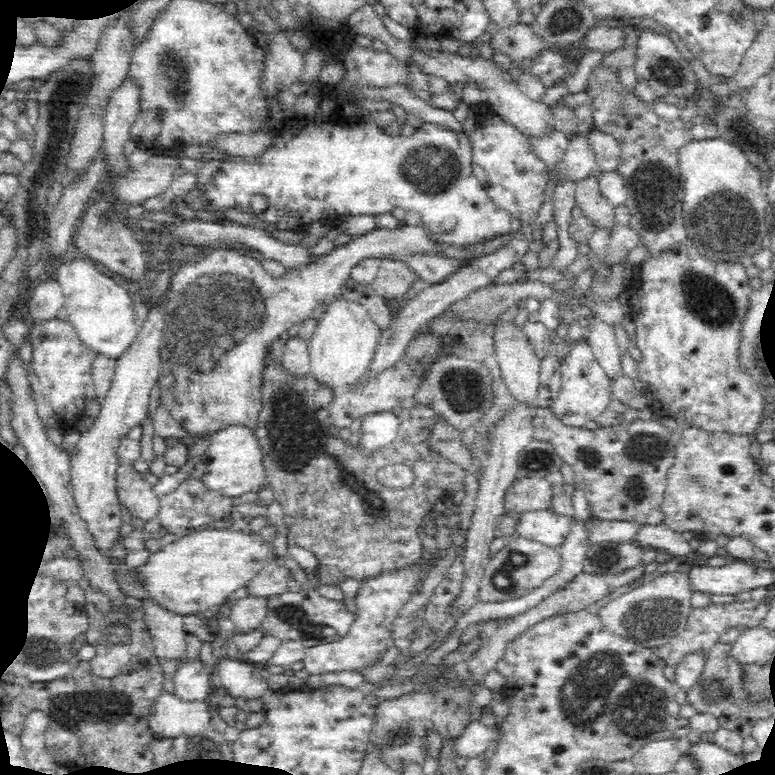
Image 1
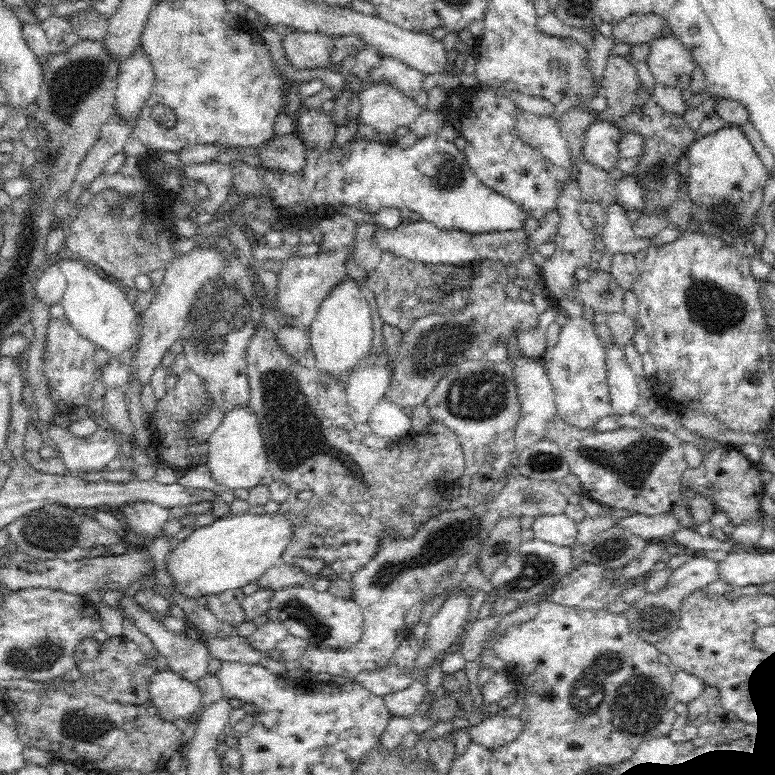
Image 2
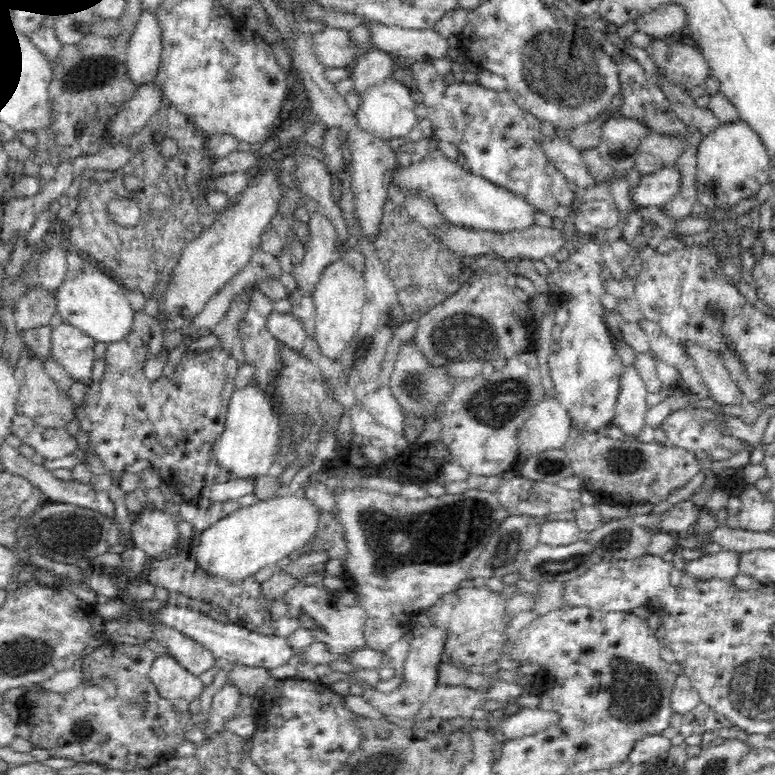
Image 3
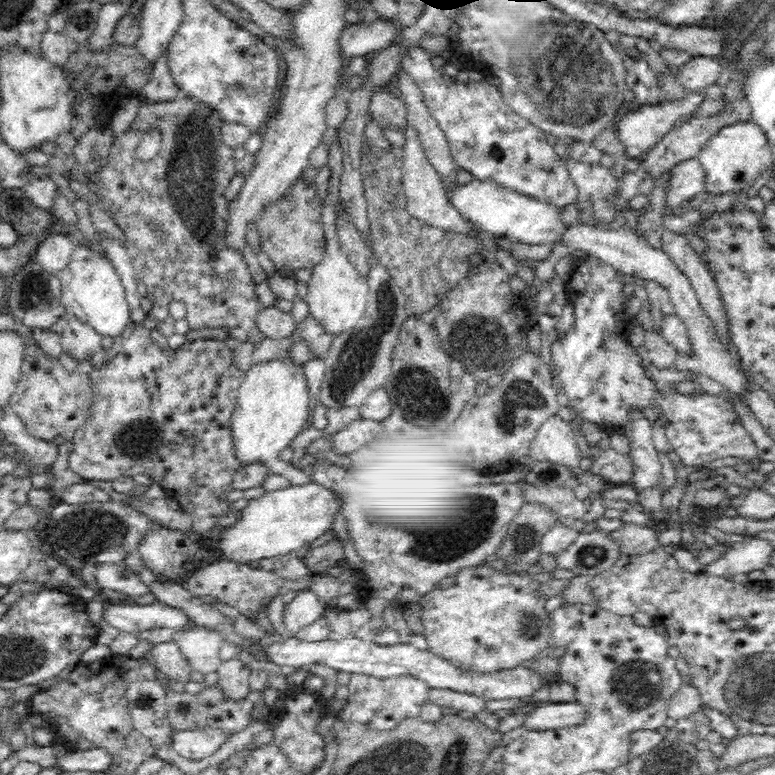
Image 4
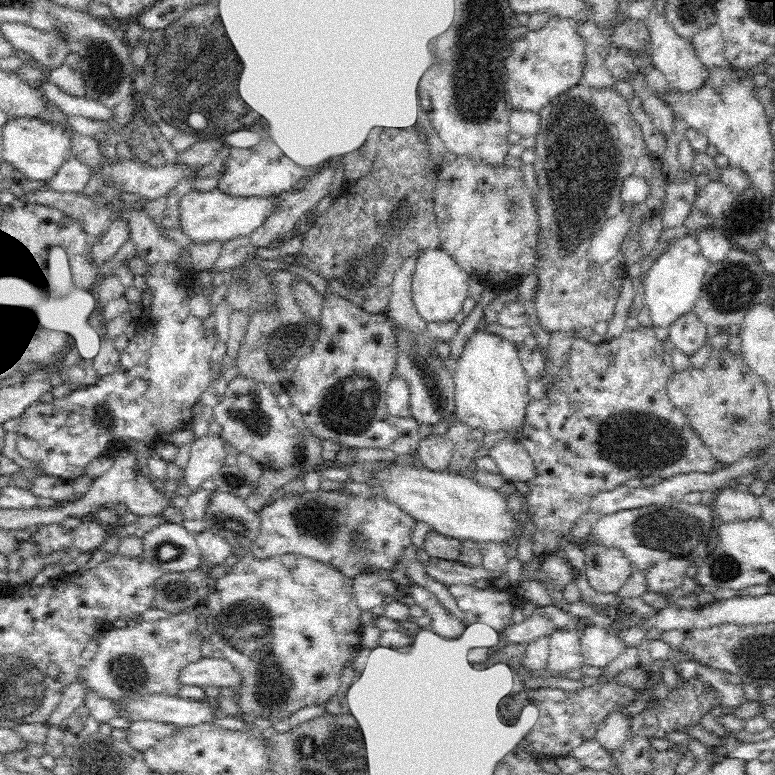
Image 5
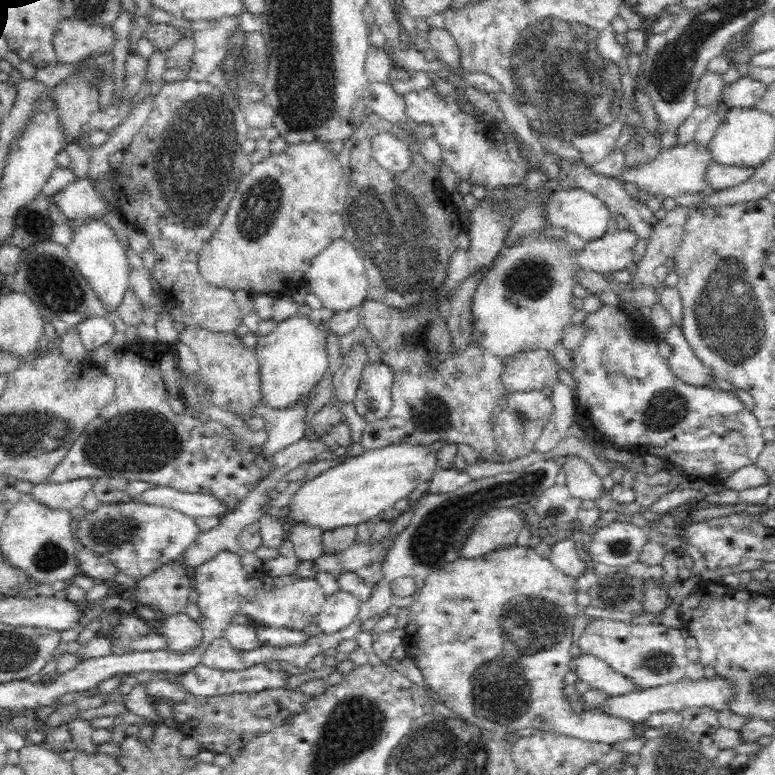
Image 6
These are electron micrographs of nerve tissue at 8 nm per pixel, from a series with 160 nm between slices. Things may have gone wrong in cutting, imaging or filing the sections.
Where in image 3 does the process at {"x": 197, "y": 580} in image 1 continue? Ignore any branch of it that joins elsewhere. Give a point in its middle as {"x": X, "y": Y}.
{"x": 256, "y": 537}

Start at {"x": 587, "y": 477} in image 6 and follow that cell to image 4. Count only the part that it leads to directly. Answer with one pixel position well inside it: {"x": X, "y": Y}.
{"x": 554, "y": 441}

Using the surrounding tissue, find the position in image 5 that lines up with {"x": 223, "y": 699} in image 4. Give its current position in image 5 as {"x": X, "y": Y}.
{"x": 551, "y": 699}

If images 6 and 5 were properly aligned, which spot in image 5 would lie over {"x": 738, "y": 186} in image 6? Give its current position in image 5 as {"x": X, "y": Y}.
{"x": 36, "y": 186}

